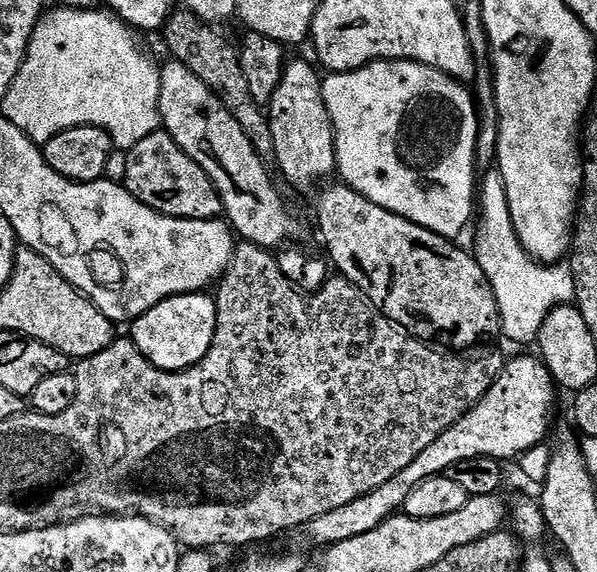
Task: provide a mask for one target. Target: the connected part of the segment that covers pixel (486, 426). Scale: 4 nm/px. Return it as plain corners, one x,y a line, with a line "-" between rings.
540,356
517,357
506,360
505,368
495,379
495,383
479,399
475,407
471,407
454,425
447,427
427,451
423,451
399,475
387,479
383,487
375,487
367,495
346,503
343,507
335,507
335,511
327,511
327,515
319,515
304,526
306,533
315,544
328,547
335,543
343,543
347,539
355,539
355,535
367,535
367,531
375,531
381,521
404,510
407,495
419,483
432,477
448,474
455,463
463,463
463,459
479,459
494,457
502,463
508,457
520,458
529,449
535,448
546,440
549,433
549,420
553,417
553,404
557,401
558,386
555,384
548,367

